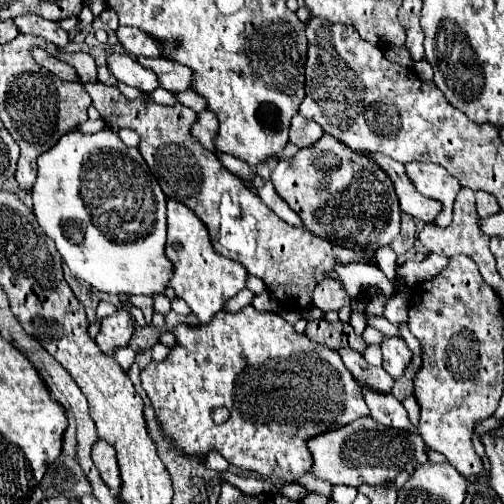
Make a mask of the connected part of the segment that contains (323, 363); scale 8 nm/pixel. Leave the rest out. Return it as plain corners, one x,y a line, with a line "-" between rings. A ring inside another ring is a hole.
246,305
238,313
218,311
206,325
180,323
166,329
163,315
154,315
152,321
162,331
170,331
176,337
176,345
170,347
164,361
152,361
140,373
140,381
152,401
164,439
188,459
204,461
210,451
218,451
230,465
292,483
312,471
314,461
308,449
310,437
370,415
362,401
360,387
342,363
338,351
310,341
276,313
262,313
252,305
-
216,407
226,407
230,411
230,419
222,425
214,425
210,419
210,413

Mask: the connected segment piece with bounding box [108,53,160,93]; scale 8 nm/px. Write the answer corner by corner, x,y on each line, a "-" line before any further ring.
112,53
108,57
108,67
114,73
114,77
126,85
132,85
144,93
152,93
160,83
154,71
144,69
134,57
130,55
118,55

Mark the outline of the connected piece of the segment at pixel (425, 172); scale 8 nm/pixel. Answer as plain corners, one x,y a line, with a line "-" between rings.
406,163
406,175
410,177
412,185
426,197
442,201
443,210
433,221
438,227
447,227
452,222
452,210
456,193
460,189
460,183
442,167
436,163

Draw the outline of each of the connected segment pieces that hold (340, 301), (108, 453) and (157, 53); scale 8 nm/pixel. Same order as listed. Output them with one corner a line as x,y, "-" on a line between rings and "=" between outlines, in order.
322,279
314,289
312,305
324,311
340,311
342,307
350,305
350,297
340,281
334,279
=
98,441
94,445
94,453
92,453
92,461
96,465
96,469
100,471
100,477
104,479
104,483
110,487
110,491
116,495
122,487
122,479
120,479
120,467
118,467
118,457
116,457
116,449
110,447
106,441
=
120,27
118,39
124,45
124,49
134,57
164,57
164,45
158,43
152,35
142,33
134,27

